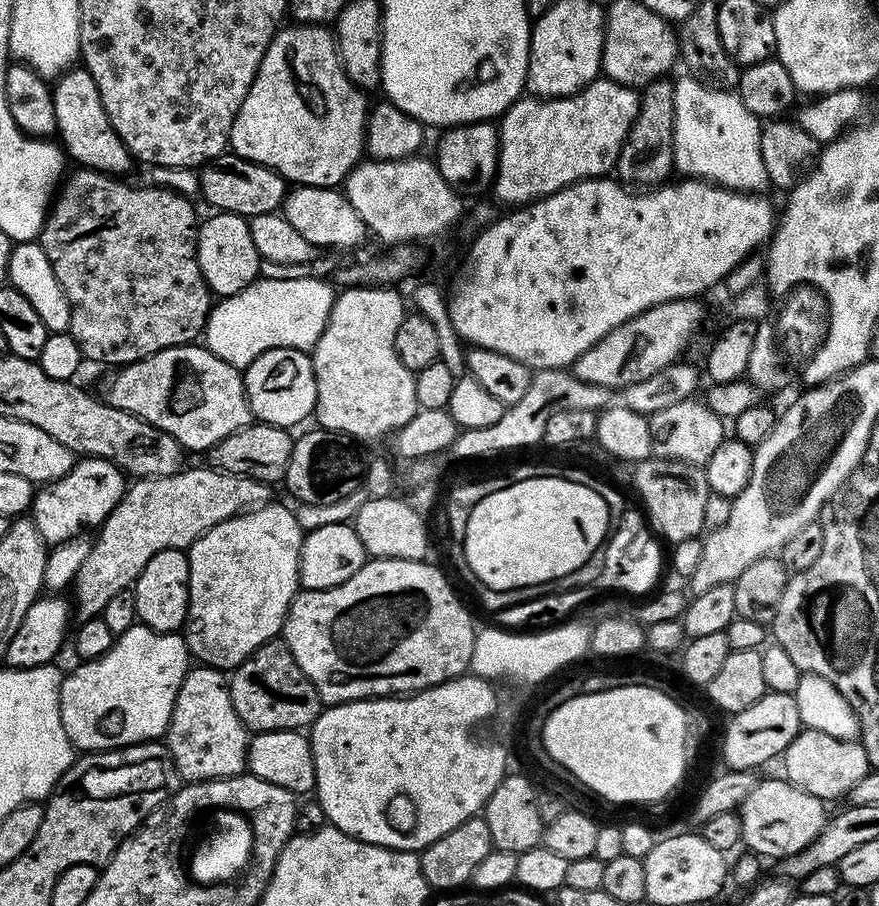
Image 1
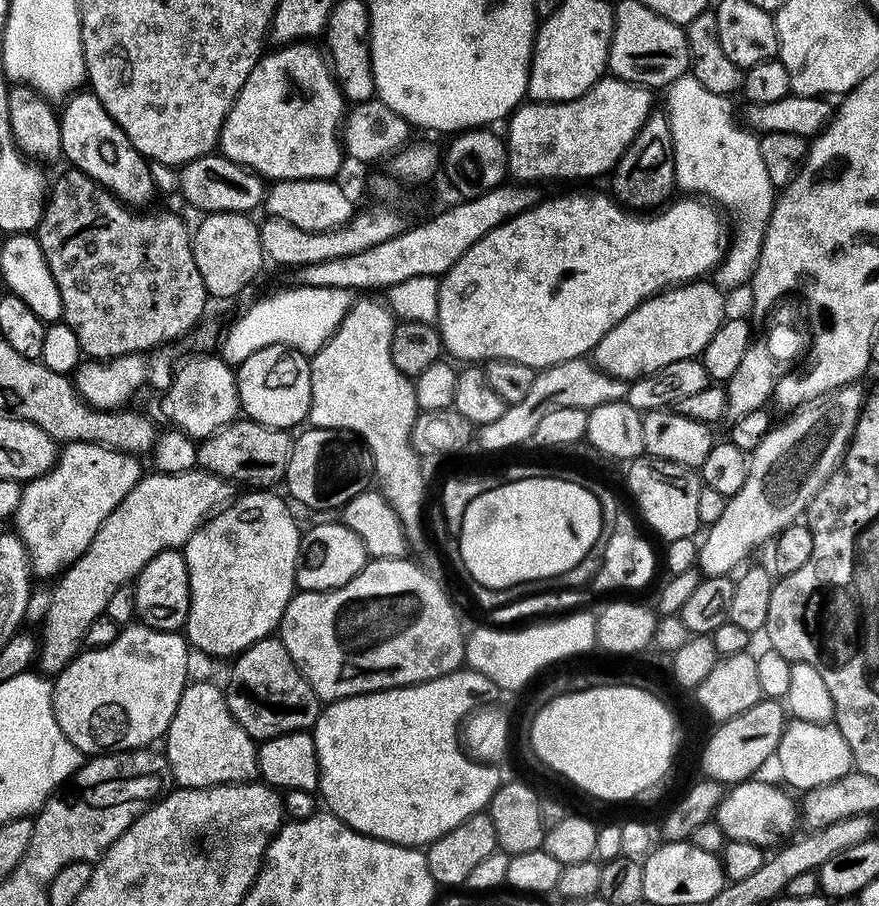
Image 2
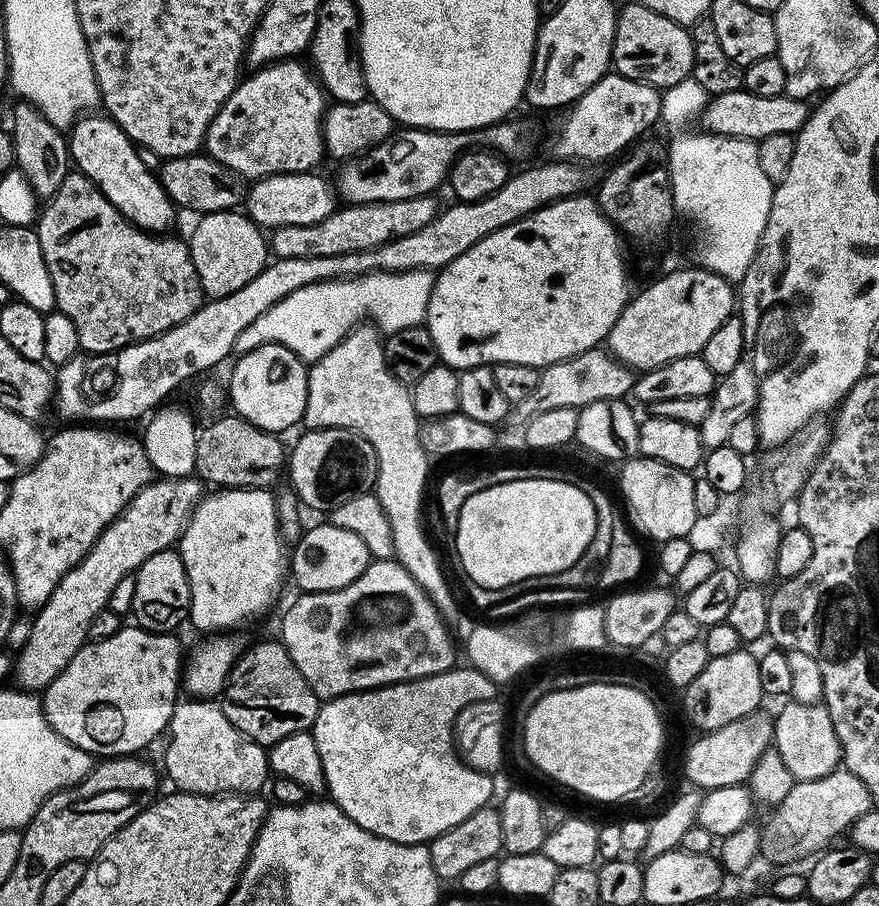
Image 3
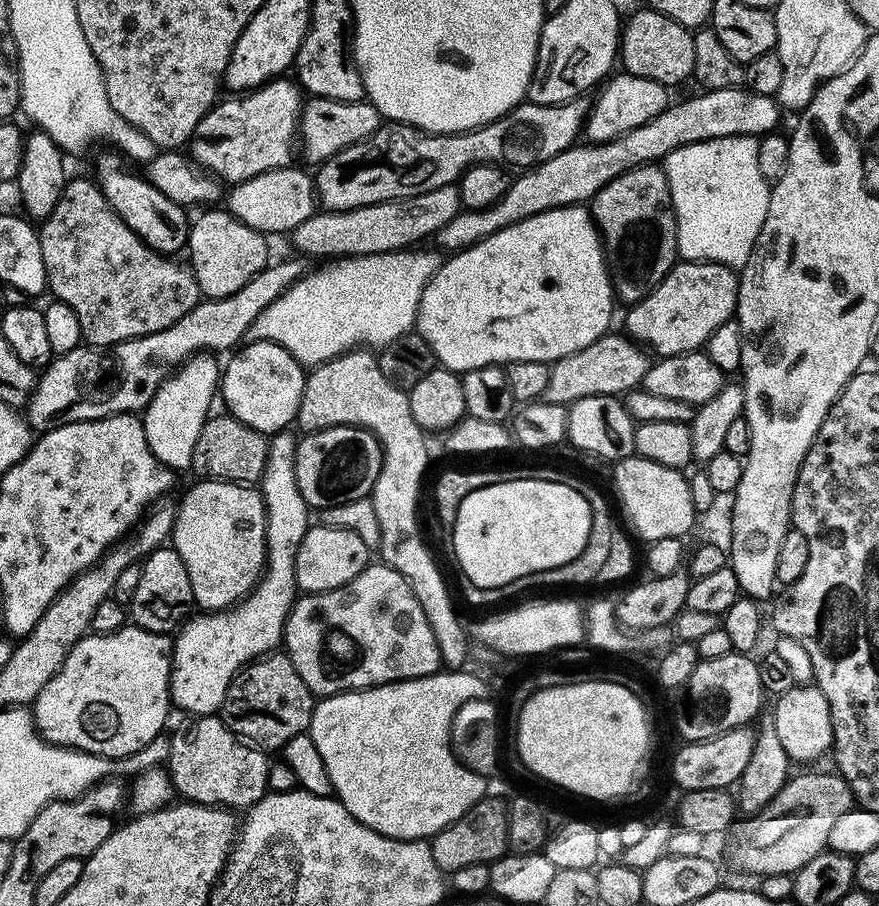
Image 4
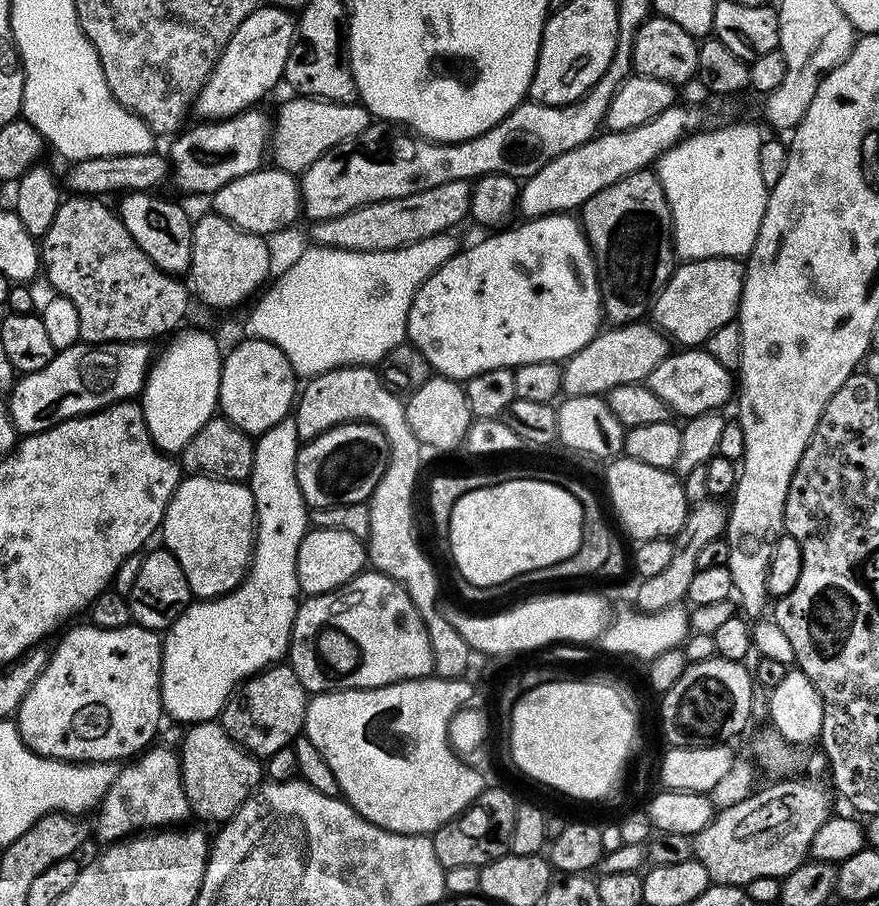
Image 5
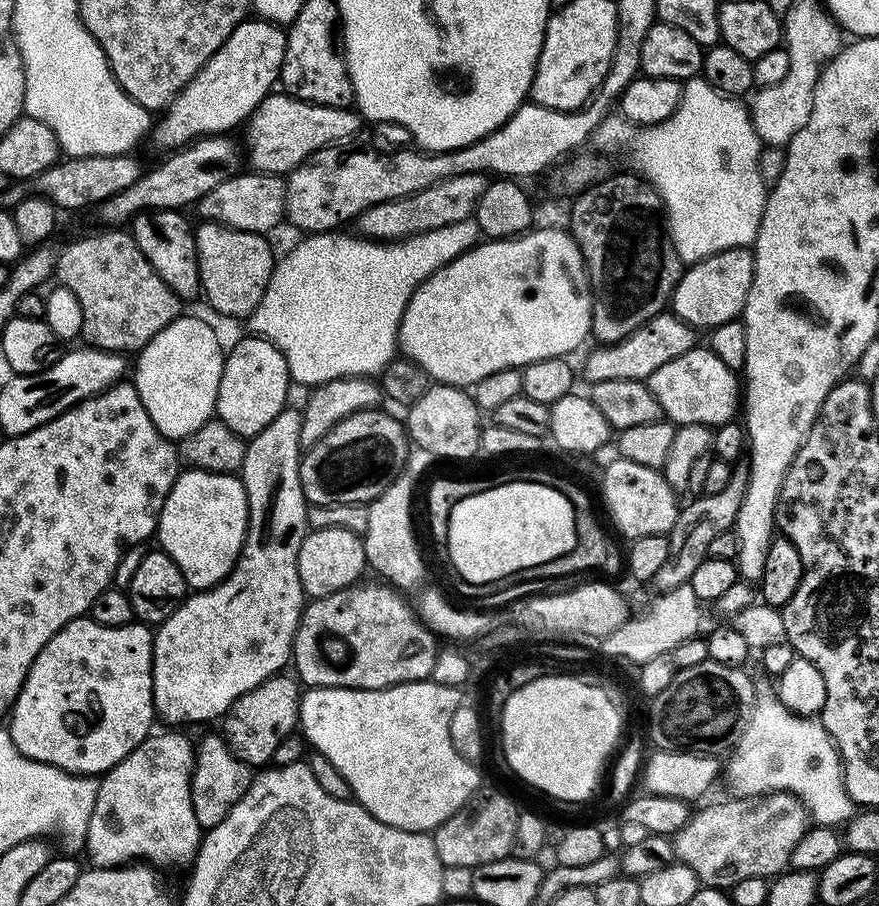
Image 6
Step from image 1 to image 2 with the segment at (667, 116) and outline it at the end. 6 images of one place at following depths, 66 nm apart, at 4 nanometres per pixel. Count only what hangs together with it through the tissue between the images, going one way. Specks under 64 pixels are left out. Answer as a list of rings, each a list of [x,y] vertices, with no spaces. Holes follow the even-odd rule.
[[[653,111],[648,117],[634,142],[630,142],[630,146],[612,169],[610,179],[611,195],[632,210],[659,209],[673,195],[672,188],[677,187],[676,145],[672,139],[672,124],[663,111]]]

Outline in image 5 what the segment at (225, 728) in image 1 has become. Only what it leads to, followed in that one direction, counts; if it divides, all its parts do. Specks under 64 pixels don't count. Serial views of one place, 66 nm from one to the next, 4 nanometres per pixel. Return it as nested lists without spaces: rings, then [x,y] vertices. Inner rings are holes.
[[[219,722],[191,725],[179,741],[178,755],[188,811],[200,820],[228,820],[262,783],[261,761],[234,743]]]

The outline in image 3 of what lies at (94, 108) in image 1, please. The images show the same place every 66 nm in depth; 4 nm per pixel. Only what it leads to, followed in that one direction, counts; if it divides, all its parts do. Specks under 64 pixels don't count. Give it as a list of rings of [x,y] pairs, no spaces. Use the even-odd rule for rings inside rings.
[[[85,114],[70,129],[67,137],[71,163],[106,194],[106,198],[131,224],[153,234],[164,234],[176,220],[178,209],[166,190],[160,185],[160,177],[144,165],[137,145],[113,122],[107,114]]]

